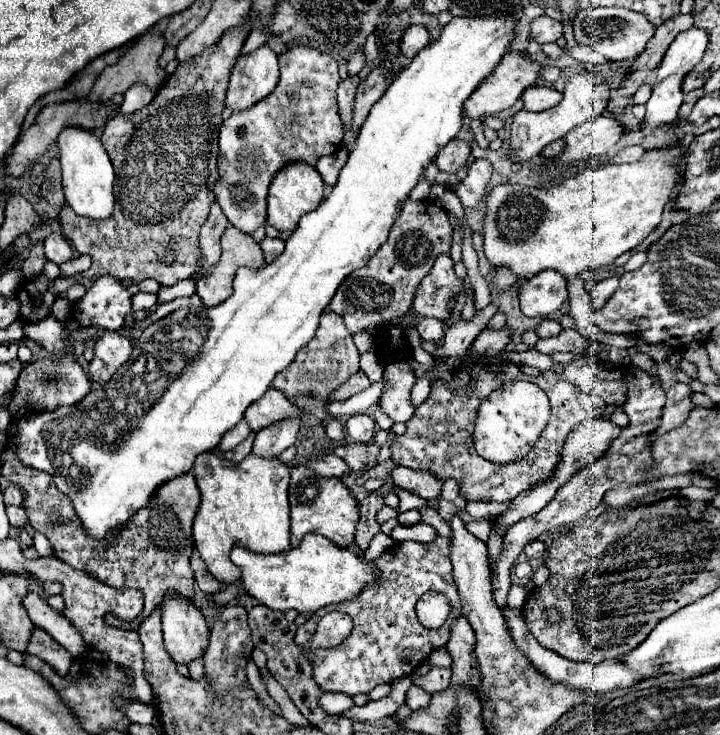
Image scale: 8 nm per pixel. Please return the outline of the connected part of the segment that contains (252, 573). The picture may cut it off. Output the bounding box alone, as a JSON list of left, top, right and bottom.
[231,534,379,618]

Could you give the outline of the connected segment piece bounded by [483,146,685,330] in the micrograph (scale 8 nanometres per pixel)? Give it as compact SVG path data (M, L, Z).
M677 146L667 148L651 148L639 162L628 164L603 164L599 168L589 168L573 178L567 178L555 184L549 190L531 188L531 186L511 186L501 184L495 186L487 196L483 234L485 234L485 256L491 264L511 268L523 280L529 280L541 270L553 268L561 272L569 280L569 310L567 314L575 320L577 328L585 328L591 324L593 312L590 294L581 289L581 278L577 274L585 270L597 270L609 266L621 254L635 250L661 222L661 214L665 204L669 202L675 184L679 182L679 166L685 150Z

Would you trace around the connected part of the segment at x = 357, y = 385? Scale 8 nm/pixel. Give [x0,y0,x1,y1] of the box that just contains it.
[329,372,371,402]

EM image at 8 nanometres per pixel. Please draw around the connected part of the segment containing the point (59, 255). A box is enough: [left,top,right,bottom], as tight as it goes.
[45,234,73,264]

